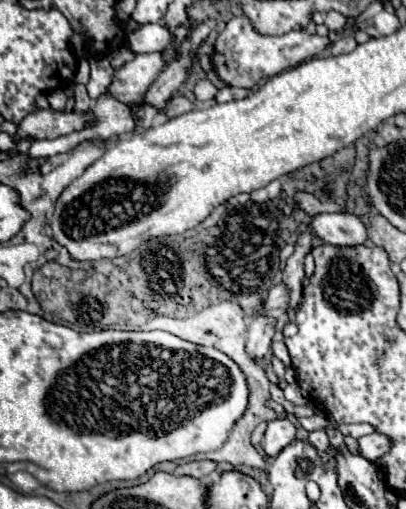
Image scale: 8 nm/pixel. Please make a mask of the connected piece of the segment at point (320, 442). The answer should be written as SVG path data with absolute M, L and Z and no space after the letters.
M311 431L311 433L309 433L309 443L315 445L315 447L321 451L323 461L329 459L327 453L325 453L325 449L327 449L327 445L329 445L329 439L327 439L327 433L325 433L325 431Z

